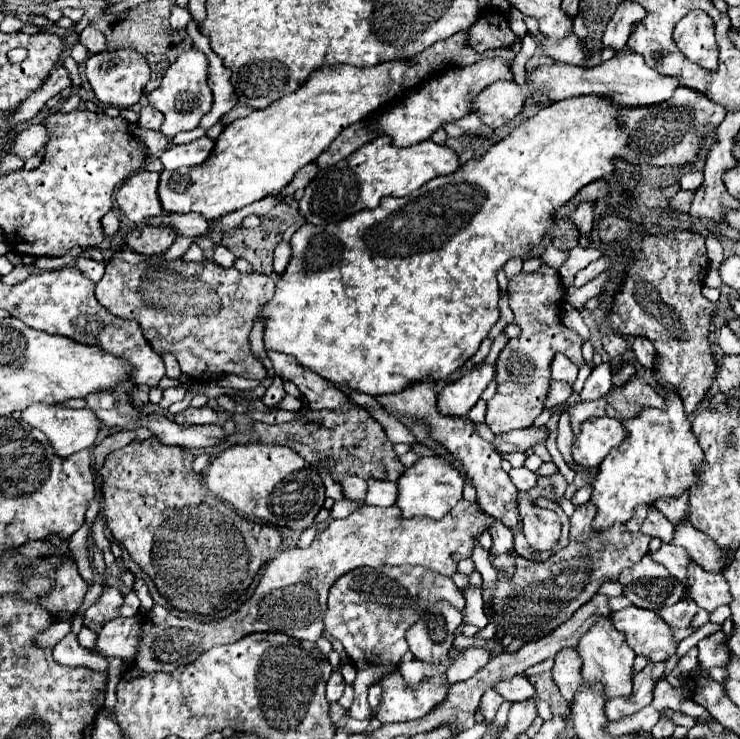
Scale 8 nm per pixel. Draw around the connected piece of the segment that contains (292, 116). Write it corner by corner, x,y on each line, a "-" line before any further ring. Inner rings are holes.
396,59
368,69
338,65
312,71
310,79
292,95
226,125
216,139
212,155
202,165
162,171
158,195
164,211
196,211
212,221
266,195
280,193
292,181
294,173
316,161
346,127
400,97
406,91
402,81
408,69
408,61

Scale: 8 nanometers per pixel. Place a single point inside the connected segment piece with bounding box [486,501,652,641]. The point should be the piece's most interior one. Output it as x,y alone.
539,597

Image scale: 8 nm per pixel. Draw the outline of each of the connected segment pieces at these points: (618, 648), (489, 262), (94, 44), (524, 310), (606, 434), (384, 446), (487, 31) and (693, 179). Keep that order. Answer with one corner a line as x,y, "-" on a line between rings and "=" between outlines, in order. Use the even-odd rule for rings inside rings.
600,617
594,625
580,637
578,653
582,657
582,677
586,681
602,681
606,687
606,697
626,697
632,691
632,667
634,667
634,651
626,643
626,635
618,631
612,623
612,617
=
678,87
674,91
674,97
648,105
648,107
626,107
620,103
612,103
610,97
604,95
580,95
580,97
570,97
562,99
556,103
550,103
538,111
538,115
530,117
528,121
520,123
508,137
498,141
494,147
490,147
484,157
480,159
470,159
466,165
460,165
458,171
444,175
444,177
434,177
408,197
384,197
382,203
376,209
364,209
358,211
356,215
348,217
346,221
328,225
328,227
316,227
310,223
304,223
290,239
292,245
292,257
286,267
286,271
278,277
276,281
276,293
274,299
270,299
260,311
258,317
266,319
266,329
264,329
264,345
268,351
280,351
296,359
298,365
312,369
320,377
344,385
352,391
368,393
372,397
376,395
388,395
388,393
400,393
412,385
424,383
428,379
434,381
444,381
450,373
454,373
458,367
462,367
480,347
482,339
488,337
492,325
500,319
500,309
498,309
498,281
496,273
504,267
508,259
514,257
524,257
532,251
534,245
542,243
548,231
554,227
554,215
560,207
564,207
582,187
586,187
592,181
598,181
602,177
608,177
616,171
616,161
626,161
632,165
656,165
656,167
694,167
700,159
700,149
704,147
706,137
716,131
716,127
722,123
722,107
708,99
704,93
688,89
688,87
=
94,25
84,27
84,31
82,31
82,35
80,35
80,43
82,43
90,53
102,53
102,51
106,51
106,37
104,37
=
542,265
538,273
520,273
510,279
510,307
514,311
514,323
522,327
522,335
518,339
510,339
496,361
498,391
488,401
486,411
486,425
492,429
492,433
532,427
534,419
544,409
550,381
550,361
554,353
564,353
576,365
584,361
580,353
582,339
560,321
562,293
558,283
560,281
554,269
546,265
=
594,417
582,423
578,437
572,445
574,461
584,467
598,467
608,451
622,443
626,429
618,419
=
306,399
302,417
284,425
254,425
254,435
260,435
262,443
280,443
292,447
300,453
310,465
318,467
320,457
330,457
330,471
334,479
342,479
344,475
360,475
362,479
382,479
382,481
396,481
404,465
400,463
398,455
394,453
394,445
390,443
384,427
370,415
366,409
360,407
340,407
338,411
312,411
306,407
=
482,11
478,13
476,23
468,29
468,45
478,51
490,51
490,49
500,49
500,47
512,47
518,41
518,35
510,27
500,29
490,23
490,13
=
694,169
694,171
688,171
688,173
680,179
680,187
682,187
682,189
698,189
702,181
704,181
702,171
700,171
700,169

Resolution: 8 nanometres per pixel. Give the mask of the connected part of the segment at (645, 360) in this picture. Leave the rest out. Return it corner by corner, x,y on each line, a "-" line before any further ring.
636,337
634,343
632,343
632,349
636,353
636,359
648,367
648,369
654,369
654,363
656,363
656,349
654,345
646,339
646,337

